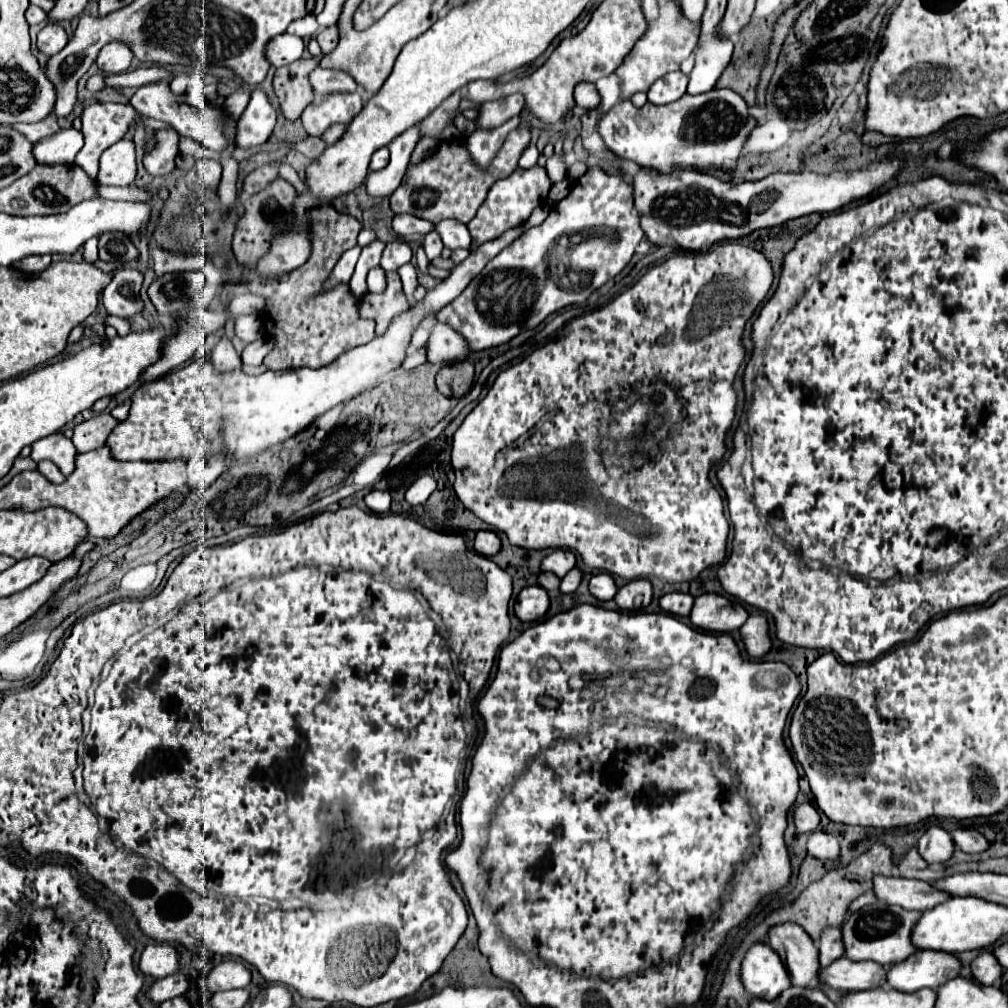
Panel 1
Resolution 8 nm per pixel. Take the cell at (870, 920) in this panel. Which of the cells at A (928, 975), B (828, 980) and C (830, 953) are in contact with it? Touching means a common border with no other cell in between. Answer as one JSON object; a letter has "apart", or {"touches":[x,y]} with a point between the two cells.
{"A":{"touches":[902,960]},"B":{"touches":[864,960]},"C":{"touches":[842,940]}}

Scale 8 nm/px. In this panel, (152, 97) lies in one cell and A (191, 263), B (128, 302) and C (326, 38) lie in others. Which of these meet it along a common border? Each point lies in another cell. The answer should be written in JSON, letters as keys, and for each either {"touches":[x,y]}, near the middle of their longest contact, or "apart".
{"A":"apart","B":"apart","C":"apart"}

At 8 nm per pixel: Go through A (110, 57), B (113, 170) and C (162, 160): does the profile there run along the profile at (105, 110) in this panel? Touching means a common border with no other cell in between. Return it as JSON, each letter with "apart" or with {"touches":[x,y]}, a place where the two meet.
{"A":"apart","B":{"touches":[103,152]},"C":{"touches":[161,128]}}

